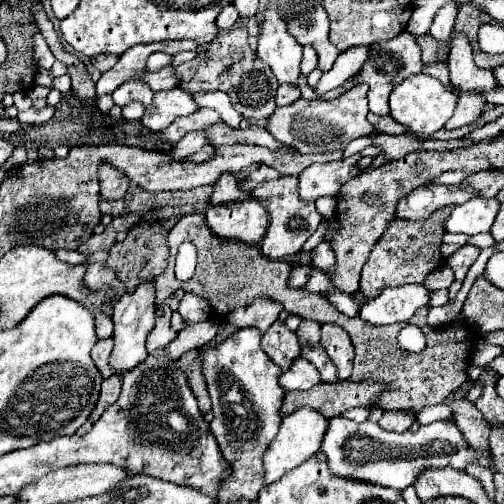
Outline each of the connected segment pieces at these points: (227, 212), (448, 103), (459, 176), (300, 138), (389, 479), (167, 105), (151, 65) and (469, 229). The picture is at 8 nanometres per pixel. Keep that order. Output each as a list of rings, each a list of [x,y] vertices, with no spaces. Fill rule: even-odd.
[[[243,199],[229,205],[211,205],[207,225],[221,239],[235,239],[249,245],[261,243],[269,227],[269,213],[257,199]]]
[[[425,73],[411,75],[411,79],[405,79],[403,83],[399,83],[389,95],[391,117],[397,123],[405,125],[409,131],[423,135],[423,137],[433,135],[435,131],[439,131],[449,121],[449,117],[453,115],[455,103],[457,103],[457,95],[451,93],[443,83],[439,83],[439,79],[429,77]]]
[[[457,171],[457,173],[443,173],[443,175],[435,177],[435,179],[431,179],[427,185],[435,185],[435,183],[443,183],[443,185],[457,185],[457,183],[461,183],[467,175],[469,175],[469,173],[465,173],[465,171]]]
[[[355,85],[337,99],[299,99],[293,105],[277,107],[275,113],[267,119],[265,129],[283,145],[297,149],[299,153],[325,153],[335,149],[345,149],[351,139],[373,133],[373,125],[365,119],[369,113],[367,107],[367,85]]]
[[[331,417],[327,425],[327,435],[321,443],[321,451],[327,455],[327,463],[333,475],[395,487],[399,491],[407,485],[413,485],[415,477],[423,469],[455,467],[457,471],[465,471],[471,463],[479,467],[493,465],[487,455],[479,455],[477,449],[467,443],[467,439],[453,421],[435,421],[419,427],[415,433],[405,431],[397,435],[387,433],[371,421],[355,423],[345,417]]]
[[[175,87],[169,91],[157,91],[153,95],[153,101],[145,107],[145,113],[141,117],[141,123],[151,131],[165,129],[175,117],[189,115],[197,111],[197,105],[189,93]]]
[[[163,52],[152,53],[146,62],[146,67],[150,71],[158,71],[163,67],[168,67],[172,61],[172,56]]]
[[[469,199],[467,203],[455,205],[451,215],[447,217],[445,229],[451,233],[465,233],[477,235],[491,229],[495,215],[499,211],[497,199]]]

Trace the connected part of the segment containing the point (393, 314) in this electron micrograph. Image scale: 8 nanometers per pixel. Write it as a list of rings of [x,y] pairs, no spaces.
[[[403,285],[403,287],[389,287],[389,289],[383,289],[379,297],[363,303],[361,307],[361,313],[359,317],[365,319],[367,323],[373,323],[373,325],[391,325],[391,323],[405,323],[413,317],[413,313],[419,309],[419,307],[425,307],[429,301],[429,291],[423,287],[423,285]]]

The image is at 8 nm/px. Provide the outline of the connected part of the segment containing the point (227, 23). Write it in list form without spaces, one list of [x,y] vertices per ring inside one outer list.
[[[227,5],[227,7],[219,13],[219,17],[217,17],[217,27],[223,29],[223,31],[225,31],[225,29],[231,29],[237,19],[239,19],[239,13],[235,11],[235,7],[233,7],[233,5]]]

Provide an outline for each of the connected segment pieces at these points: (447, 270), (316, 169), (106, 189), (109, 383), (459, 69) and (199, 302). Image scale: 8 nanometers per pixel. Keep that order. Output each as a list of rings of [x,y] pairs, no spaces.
[[[443,265],[443,267],[435,269],[435,271],[431,271],[431,275],[427,275],[427,279],[423,281],[423,285],[431,287],[431,291],[433,289],[443,289],[443,287],[447,287],[451,283],[453,283],[453,269],[449,265]]]
[[[359,155],[331,161],[331,163],[313,163],[299,175],[299,199],[303,201],[317,201],[319,197],[337,197],[343,183],[353,177],[355,163]]]
[[[103,163],[99,169],[99,181],[101,181],[101,197],[105,201],[117,201],[129,189],[127,177],[121,171],[109,167],[107,163]]]
[[[111,375],[109,379],[105,379],[105,381],[103,381],[101,395],[99,395],[99,403],[95,405],[95,411],[91,411],[91,415],[89,415],[87,423],[85,423],[83,427],[79,427],[79,431],[77,431],[79,435],[87,433],[87,431],[89,431],[89,427],[99,419],[99,415],[101,415],[101,413],[111,405],[111,403],[115,403],[115,401],[117,401],[119,391],[121,391],[121,377],[119,377],[119,375]]]
[[[455,33],[449,51],[449,73],[451,83],[461,91],[489,91],[495,89],[495,77],[491,71],[479,69],[473,63],[473,49],[467,35]]]
[[[185,293],[179,303],[181,303],[181,317],[187,319],[189,323],[205,321],[211,315],[211,305],[209,305],[209,301],[203,301],[201,295]]]

